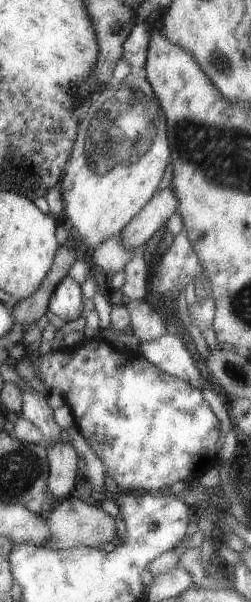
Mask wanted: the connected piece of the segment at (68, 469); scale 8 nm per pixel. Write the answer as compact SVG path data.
M61 440L45 446L50 462L47 483L56 502L70 496L75 490L76 479L81 474L82 459L68 441Z

